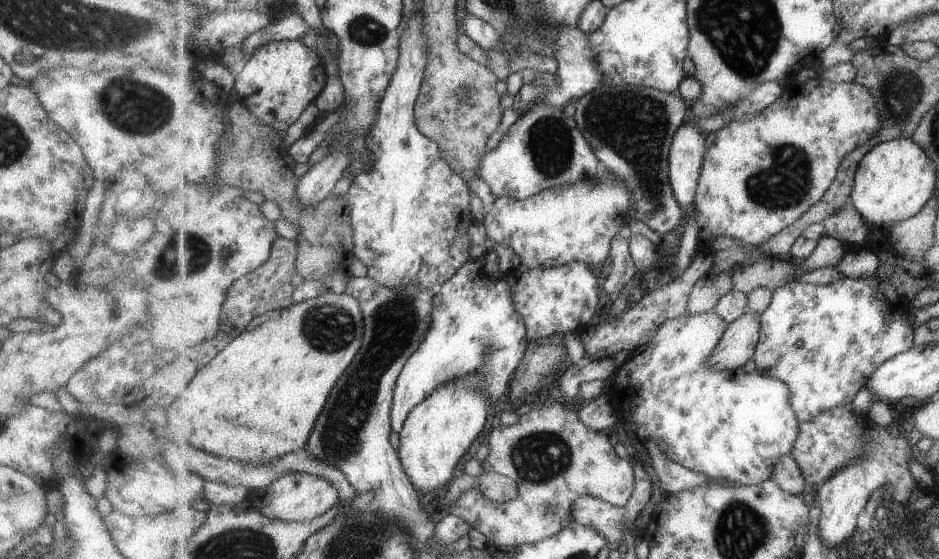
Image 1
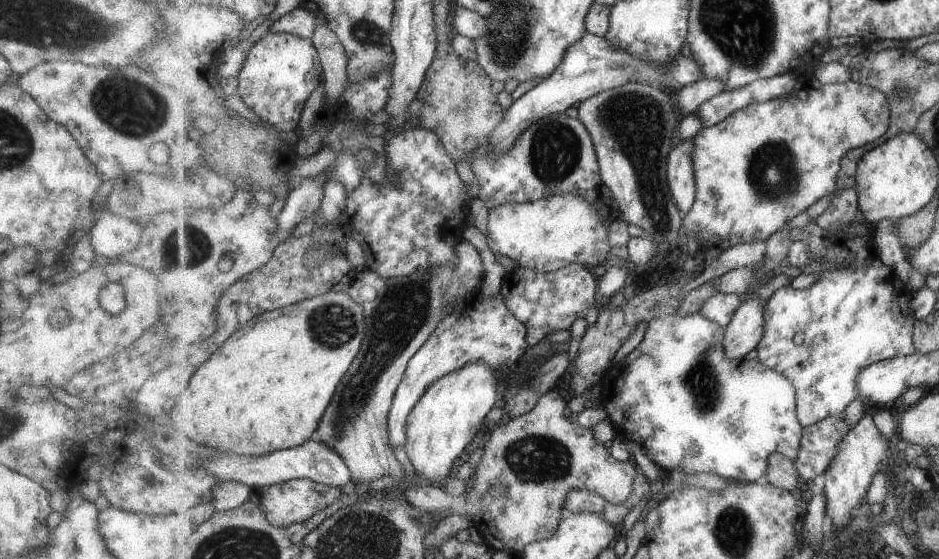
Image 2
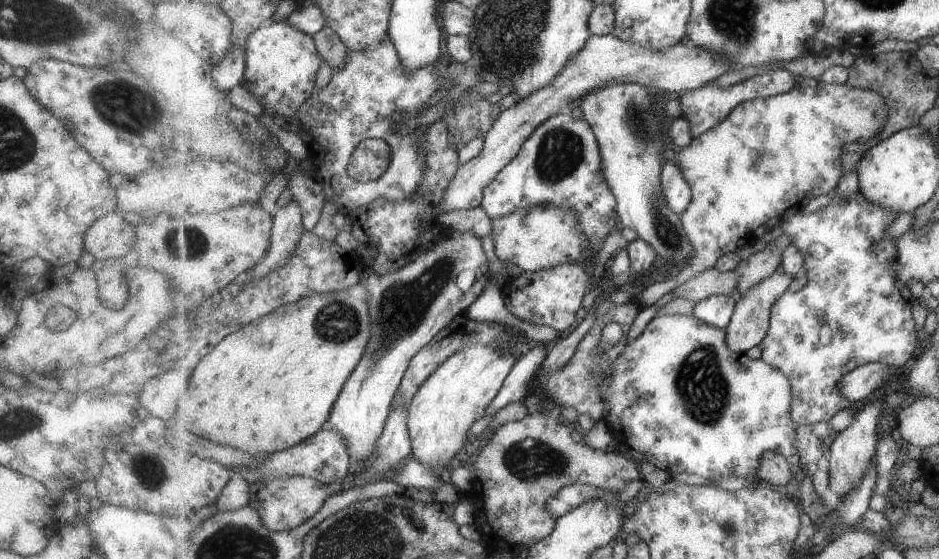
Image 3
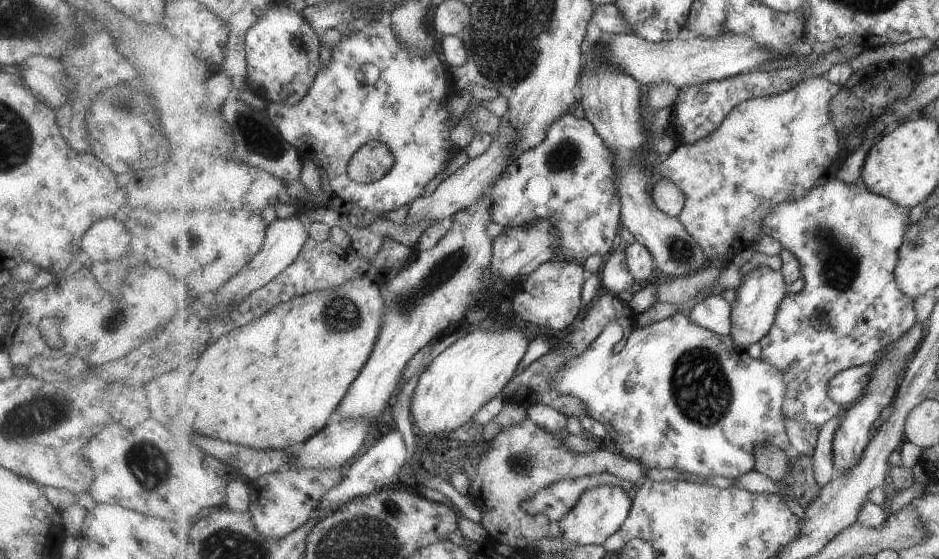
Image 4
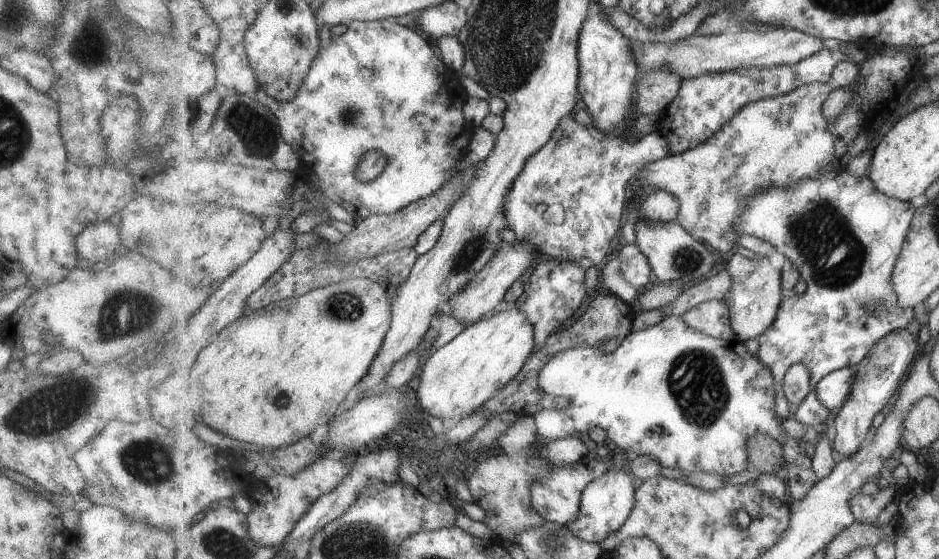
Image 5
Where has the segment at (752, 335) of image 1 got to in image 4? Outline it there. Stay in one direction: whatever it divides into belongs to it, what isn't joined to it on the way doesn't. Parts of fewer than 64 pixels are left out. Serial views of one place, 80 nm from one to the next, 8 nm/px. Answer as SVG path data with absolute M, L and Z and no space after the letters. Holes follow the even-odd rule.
M767 266L758 267L745 274L741 288L737 288L732 294L732 330L735 343L744 351L749 346L761 343L763 338L770 334L771 328L775 325L779 304L788 295L786 279L780 271L771 270Z

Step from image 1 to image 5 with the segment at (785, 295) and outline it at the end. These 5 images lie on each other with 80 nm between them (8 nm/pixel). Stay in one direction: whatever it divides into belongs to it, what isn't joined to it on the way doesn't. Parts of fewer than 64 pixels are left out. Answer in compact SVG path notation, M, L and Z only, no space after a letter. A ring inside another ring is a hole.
M844 169L839 173L836 173L835 171L825 173L818 179L804 180L795 187L789 187L788 189L767 190L750 199L750 204L738 221L738 233L755 236L769 242L772 246L775 246L779 253L786 259L791 259L800 268L801 276L807 284L807 288L802 294L797 295L789 293L781 299L778 317L775 319L774 324L771 325L771 328L767 330L766 333L763 333L761 337L757 338L760 342L760 351L757 355L765 364L771 367L771 370L774 372L774 377L776 378L776 389L778 390L776 393L776 410L782 419L795 415L804 425L816 428L819 424L829 423L832 418L831 409L820 399L818 393L819 381L822 381L828 374L831 374L836 370L861 365L866 358L870 356L870 350L873 349L883 337L901 329L908 329L909 326L911 326L911 323L915 320L916 310L913 307L903 308L900 305L900 302L898 301L898 292L895 290L893 278L895 265L898 264L898 258L902 253L903 245L905 244L917 209L918 203L916 202L908 203L896 198L891 198L890 196L883 194L882 191L877 190L875 183L869 178L869 175L863 174L861 177L856 177ZM795 362L802 362L807 370L809 370L810 391L801 404L796 408L795 412L793 412L791 409L792 406L789 403L789 400L787 400L785 392L783 392L782 384L783 380L785 380L785 374L787 374L787 370L789 370L789 366L795 364Z

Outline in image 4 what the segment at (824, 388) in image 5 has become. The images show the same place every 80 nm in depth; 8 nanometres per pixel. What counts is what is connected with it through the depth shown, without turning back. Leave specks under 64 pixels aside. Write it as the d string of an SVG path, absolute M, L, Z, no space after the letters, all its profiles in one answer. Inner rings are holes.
M865 365L849 368L835 374L827 386L827 394L841 406L857 402L867 388L867 382L869 382L872 371L871 365Z

